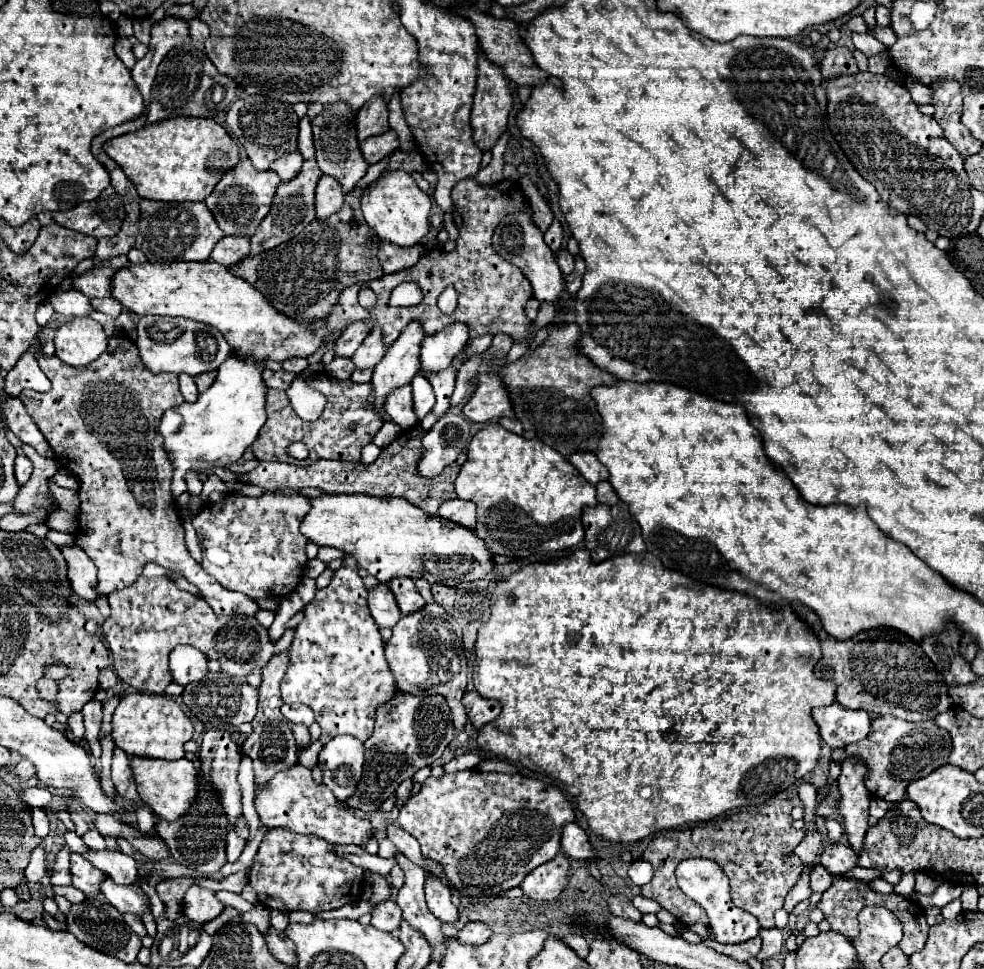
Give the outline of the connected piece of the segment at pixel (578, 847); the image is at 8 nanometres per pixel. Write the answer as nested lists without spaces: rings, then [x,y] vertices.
[[[576,822],[564,824],[562,838],[560,838],[560,850],[570,860],[586,860],[586,858],[592,856],[592,848],[590,848],[588,836]]]

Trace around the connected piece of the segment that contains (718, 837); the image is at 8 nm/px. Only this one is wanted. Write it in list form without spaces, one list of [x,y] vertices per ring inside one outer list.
[[[775,797],[766,804],[747,807],[704,826],[656,834],[642,854],[642,858],[650,862],[654,870],[652,880],[640,888],[642,896],[656,900],[664,910],[674,914],[680,924],[708,924],[708,916],[702,906],[698,906],[678,888],[674,876],[678,862],[690,856],[708,858],[720,862],[720,868],[730,878],[730,896],[734,906],[754,914],[762,928],[774,928],[774,912],[782,908],[788,890],[802,872],[802,862],[798,856],[794,856],[794,848],[802,842],[804,830],[796,830],[792,826],[790,810],[790,802]]]

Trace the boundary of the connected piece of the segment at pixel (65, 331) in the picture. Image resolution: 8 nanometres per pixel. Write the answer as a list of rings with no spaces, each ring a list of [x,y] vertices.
[[[72,318],[62,324],[54,338],[56,356],[70,366],[94,362],[108,346],[102,326],[92,318]]]

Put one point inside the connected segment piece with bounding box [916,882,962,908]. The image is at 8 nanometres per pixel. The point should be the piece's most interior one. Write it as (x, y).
(946, 892)

